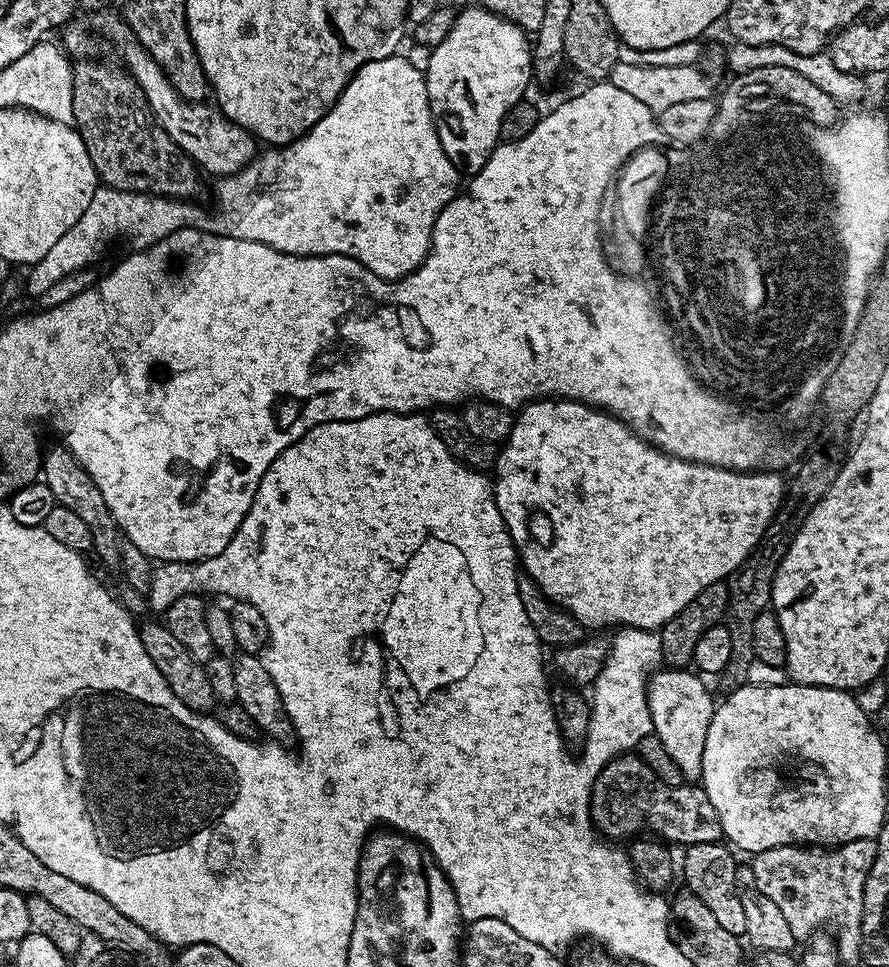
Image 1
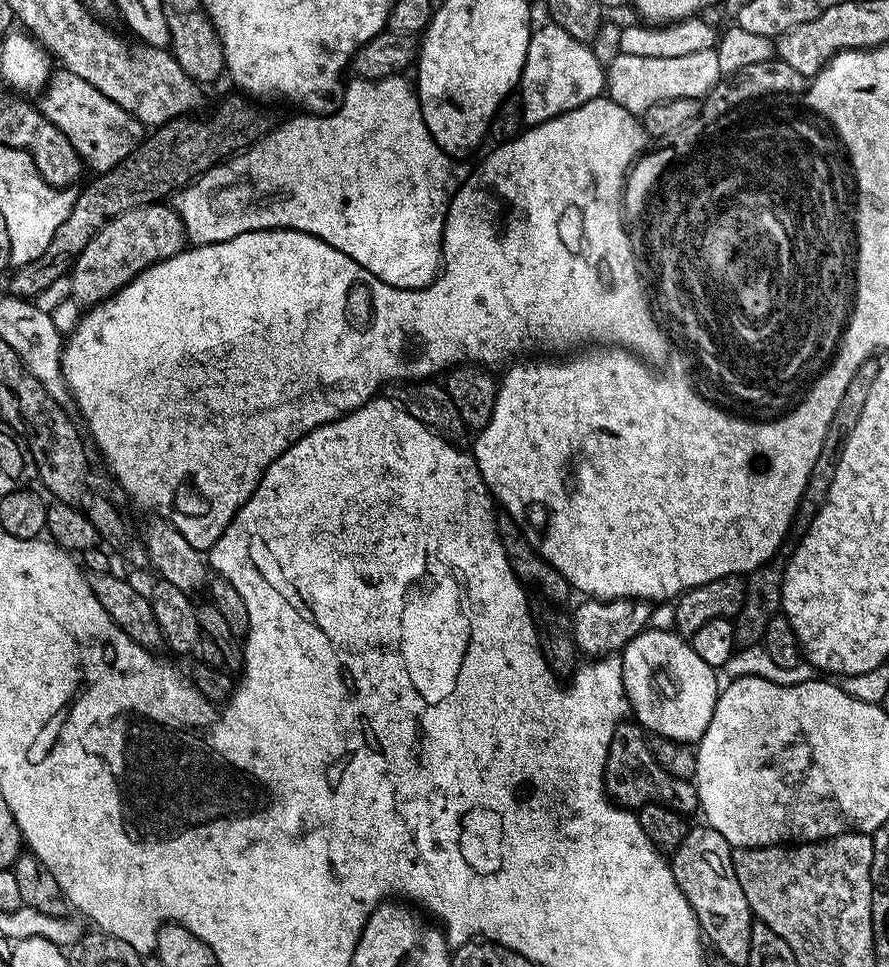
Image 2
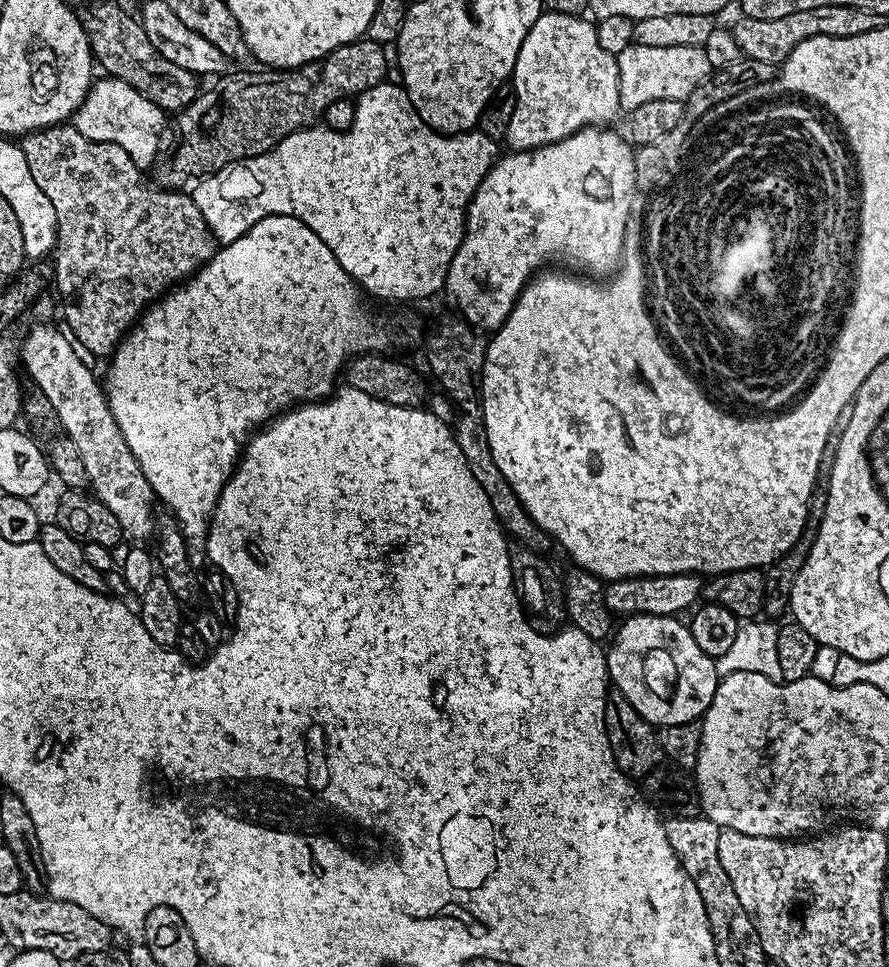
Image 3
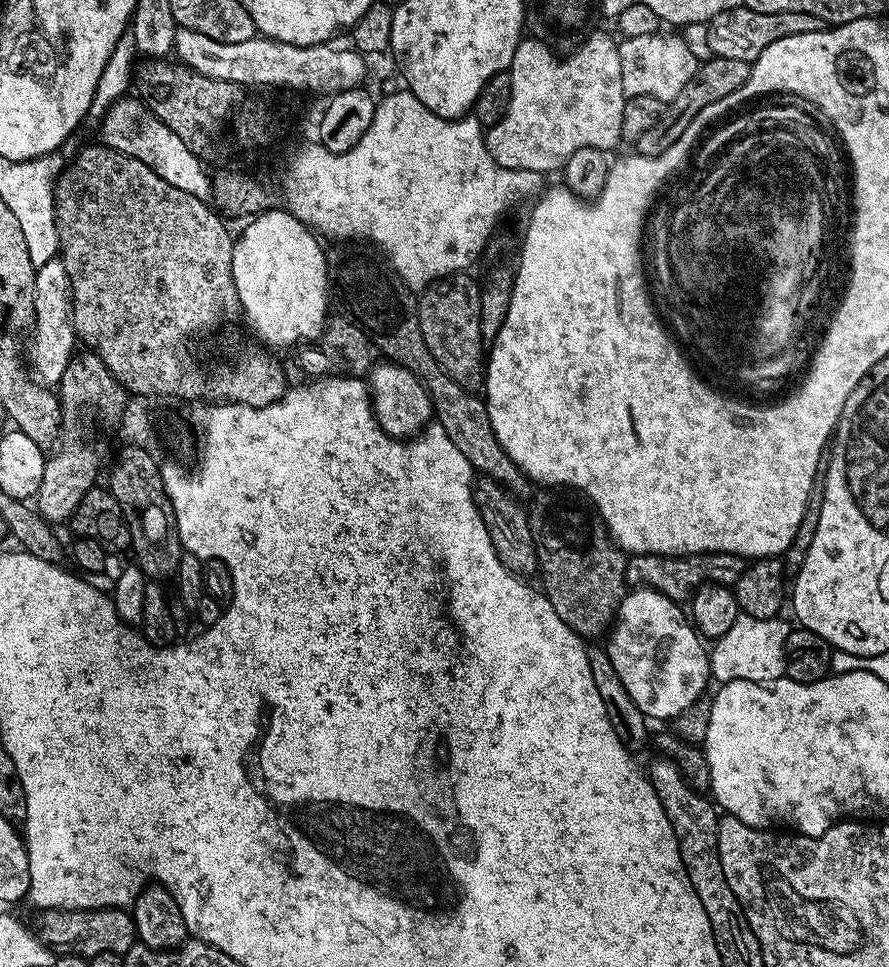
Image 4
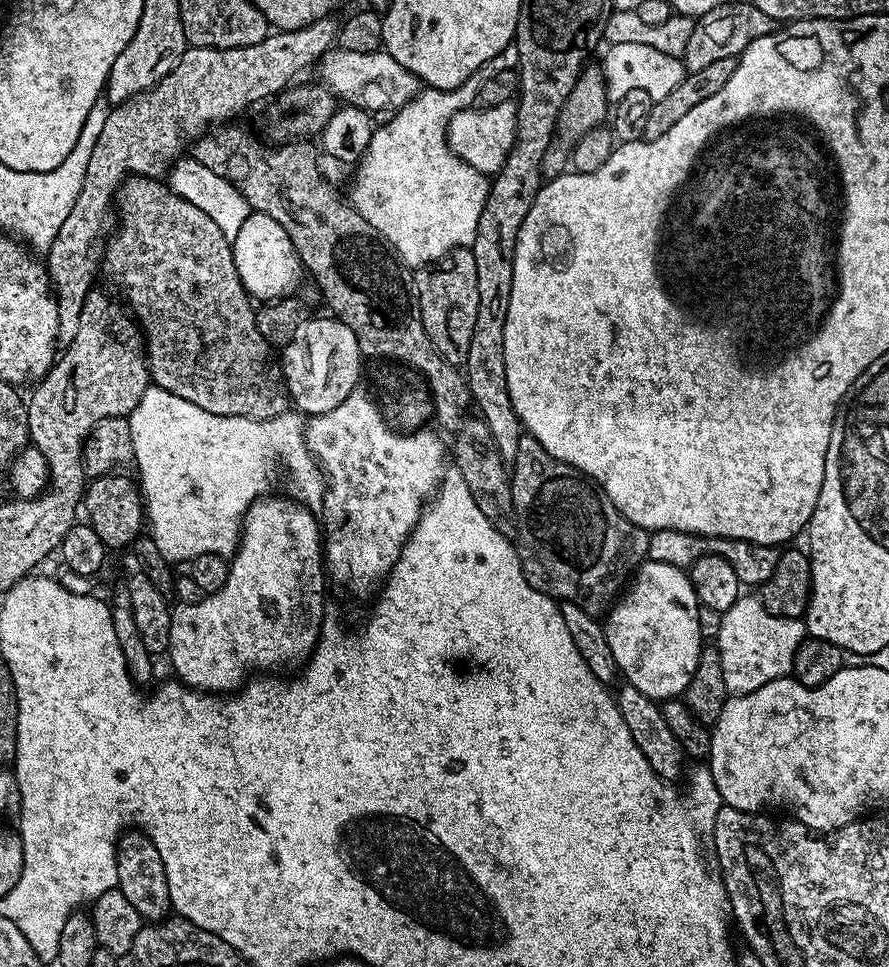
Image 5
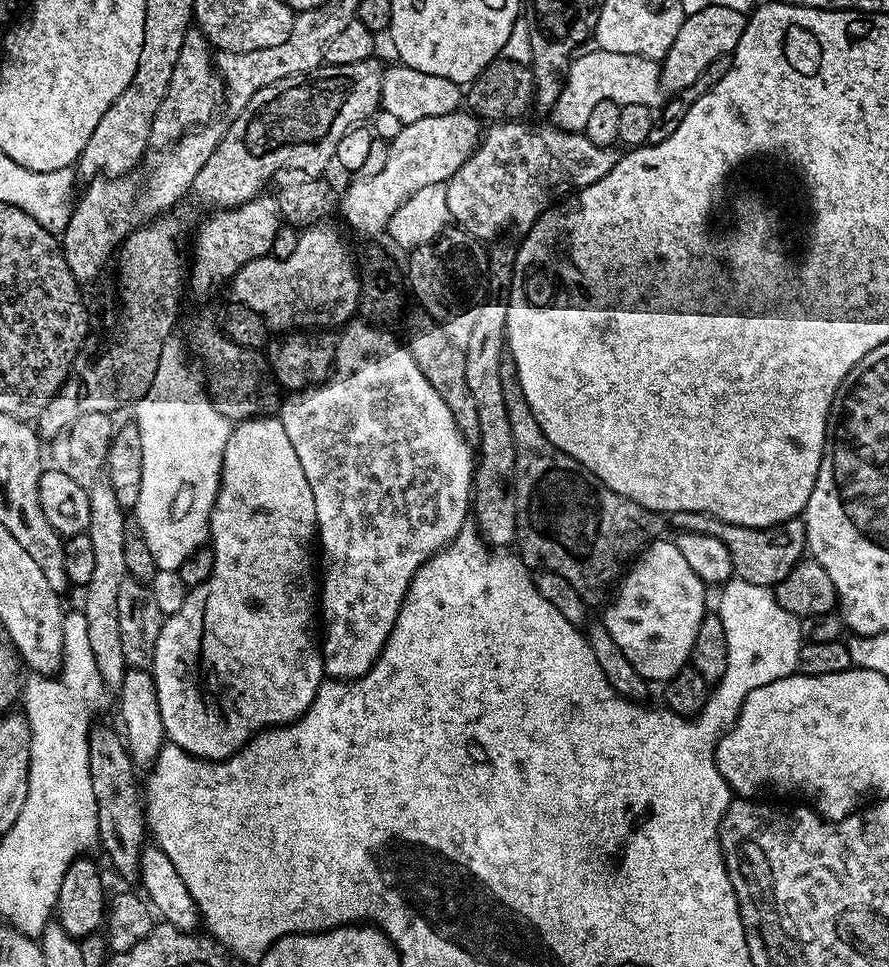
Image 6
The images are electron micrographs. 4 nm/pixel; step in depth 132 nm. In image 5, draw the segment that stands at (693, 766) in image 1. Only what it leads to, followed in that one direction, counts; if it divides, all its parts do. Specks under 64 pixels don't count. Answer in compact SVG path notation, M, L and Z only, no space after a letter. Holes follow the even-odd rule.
M645 559L631 577L626 591L613 603L604 624L606 642L610 642L619 675L657 702L683 697L700 657L700 615L702 609L687 571L666 566L666 562Z

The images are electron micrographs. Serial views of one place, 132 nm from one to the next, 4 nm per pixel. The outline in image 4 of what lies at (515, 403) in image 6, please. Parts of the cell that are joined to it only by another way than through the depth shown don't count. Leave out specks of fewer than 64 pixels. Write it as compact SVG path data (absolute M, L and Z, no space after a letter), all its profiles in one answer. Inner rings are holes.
M552 486L540 490L536 497L531 497L532 504L528 508L530 534L534 538L534 546L538 554L538 577L544 585L542 591L545 598L554 606L558 618L570 626L580 637L603 637L611 629L616 612L626 595L626 562L628 556L616 545L604 525L604 519L596 513L595 508L581 493L575 490L561 490Z

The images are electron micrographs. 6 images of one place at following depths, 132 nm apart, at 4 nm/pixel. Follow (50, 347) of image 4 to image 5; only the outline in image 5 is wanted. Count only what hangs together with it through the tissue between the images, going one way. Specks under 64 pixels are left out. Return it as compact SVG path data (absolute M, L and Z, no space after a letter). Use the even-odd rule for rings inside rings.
M323 16L305 28L273 31L254 46L185 47L182 58L178 58L178 66L174 66L166 78L147 92L115 105L109 111L102 134L86 165L82 190L66 222L62 222L58 229L54 246L50 246L46 254L48 277L52 280L58 302L58 341L61 345L74 342L78 321L82 318L82 306L90 289L97 283L98 269L102 264L102 241L114 220L114 201L120 185L130 176L163 177L184 152L184 132L191 138L199 138L213 126L236 118L255 100L264 100L267 96L272 98L285 91L299 72L311 64L313 67L336 44L340 25L339 19Z

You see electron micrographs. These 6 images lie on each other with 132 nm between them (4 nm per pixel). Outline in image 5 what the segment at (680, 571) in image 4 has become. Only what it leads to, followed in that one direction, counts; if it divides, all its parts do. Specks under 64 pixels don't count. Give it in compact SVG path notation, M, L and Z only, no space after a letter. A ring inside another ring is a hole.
M658 530L649 535L647 559L654 562L666 562L666 566L687 570L703 556L726 558L734 574L738 574L741 585L759 586L766 582L766 578L770 578L770 574L774 574L774 566L778 566L780 554L781 549L770 544L755 544L745 540L718 538L717 536L699 536L682 530Z

